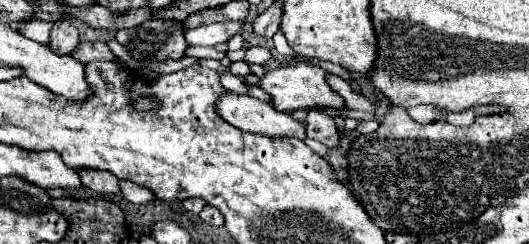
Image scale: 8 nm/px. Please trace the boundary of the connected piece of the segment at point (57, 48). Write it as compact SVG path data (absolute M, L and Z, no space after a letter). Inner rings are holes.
M70 20L54 22L52 32L50 32L50 44L48 44L54 54L70 56L76 50L78 44L80 44L78 30L76 30L76 26Z

